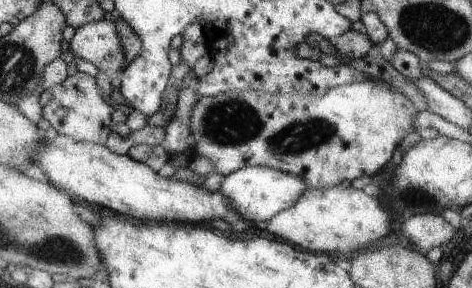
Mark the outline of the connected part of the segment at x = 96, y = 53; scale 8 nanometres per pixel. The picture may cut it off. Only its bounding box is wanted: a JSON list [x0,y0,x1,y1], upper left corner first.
[66,20,130,77]

